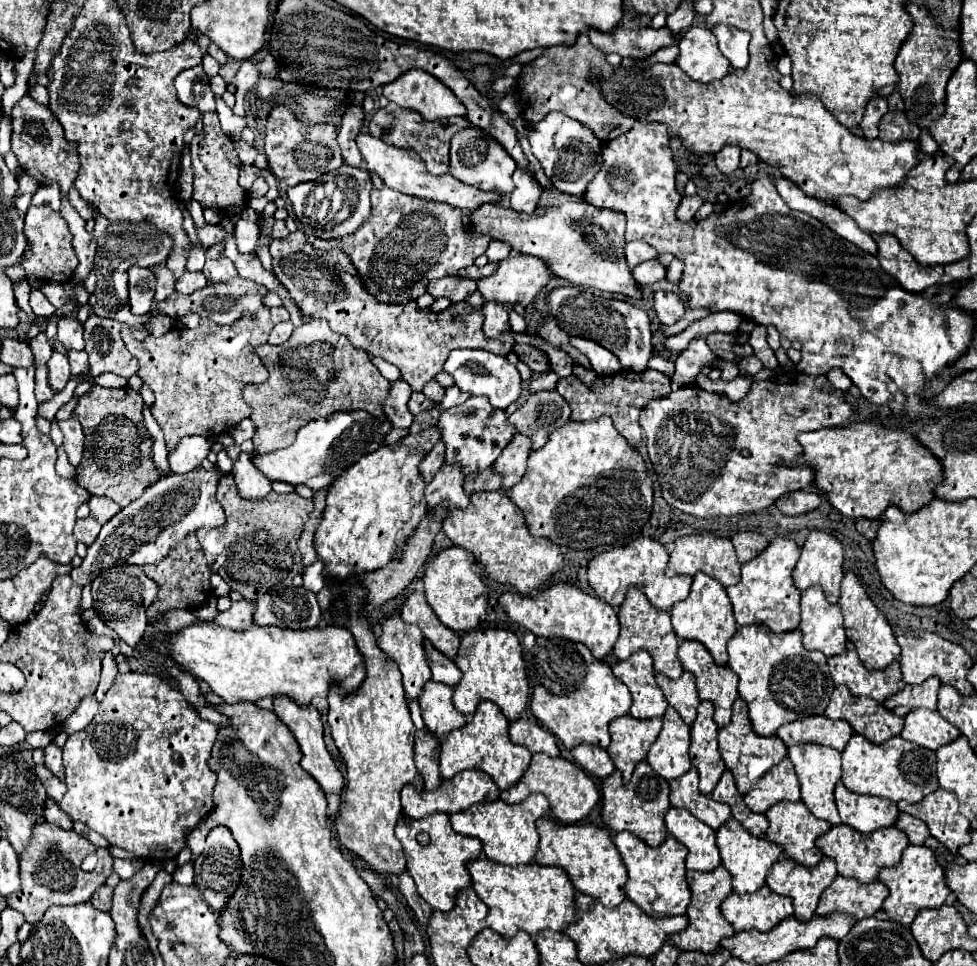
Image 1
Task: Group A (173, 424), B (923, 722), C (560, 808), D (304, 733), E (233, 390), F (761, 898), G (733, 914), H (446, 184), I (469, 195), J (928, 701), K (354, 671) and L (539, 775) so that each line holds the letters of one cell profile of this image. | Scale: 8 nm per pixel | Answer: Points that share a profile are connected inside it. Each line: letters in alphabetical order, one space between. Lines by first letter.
A E
B
C L
D
F G
H I
J
K

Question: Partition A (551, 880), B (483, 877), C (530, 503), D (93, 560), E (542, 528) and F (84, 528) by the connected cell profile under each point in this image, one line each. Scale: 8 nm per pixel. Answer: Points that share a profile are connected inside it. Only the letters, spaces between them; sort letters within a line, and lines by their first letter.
A B
C E
D
F

